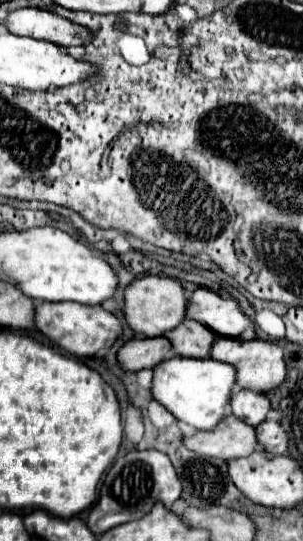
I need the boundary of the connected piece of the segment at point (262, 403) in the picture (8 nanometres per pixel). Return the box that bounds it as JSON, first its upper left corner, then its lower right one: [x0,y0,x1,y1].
[231,389,271,425]

